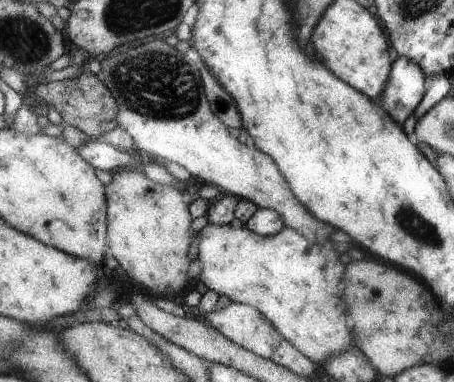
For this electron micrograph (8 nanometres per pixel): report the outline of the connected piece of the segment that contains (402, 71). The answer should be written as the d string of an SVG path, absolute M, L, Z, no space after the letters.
M398 56L392 65L388 88L382 97L382 105L392 119L401 125L425 97L428 77L424 69L411 58Z

